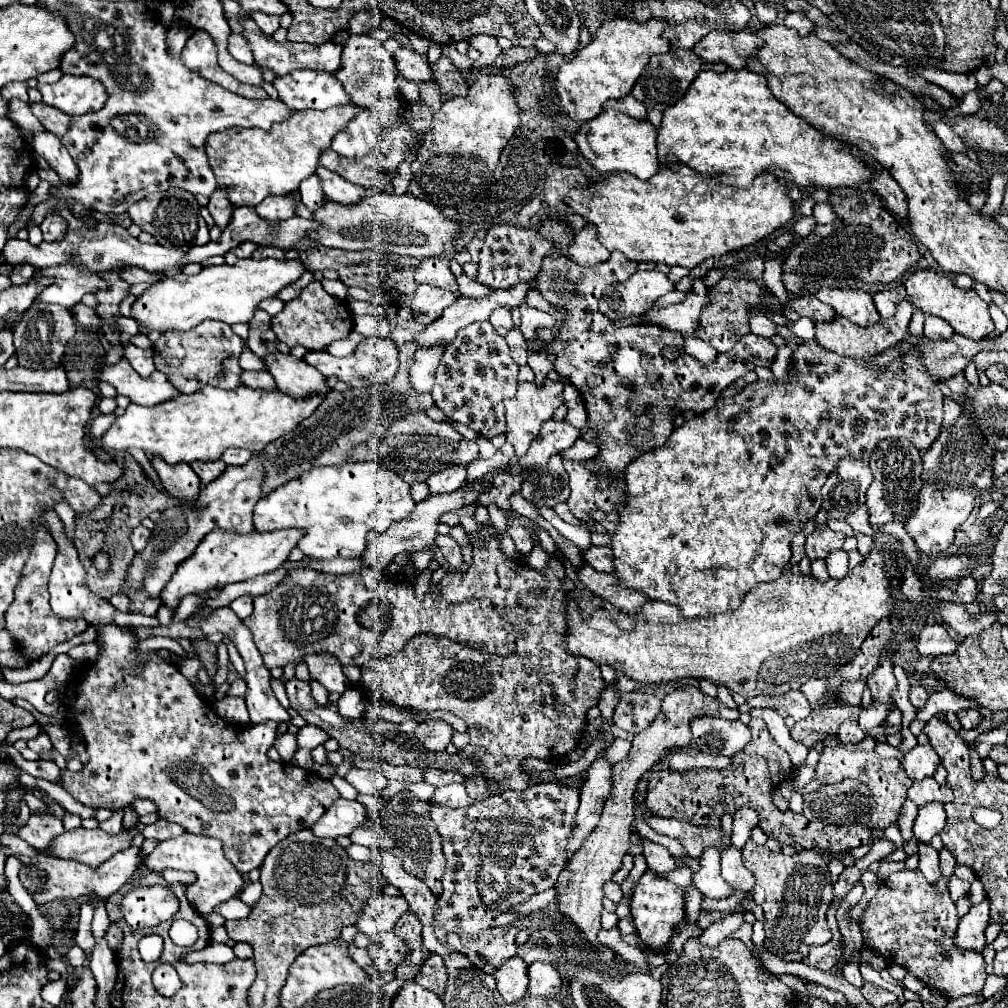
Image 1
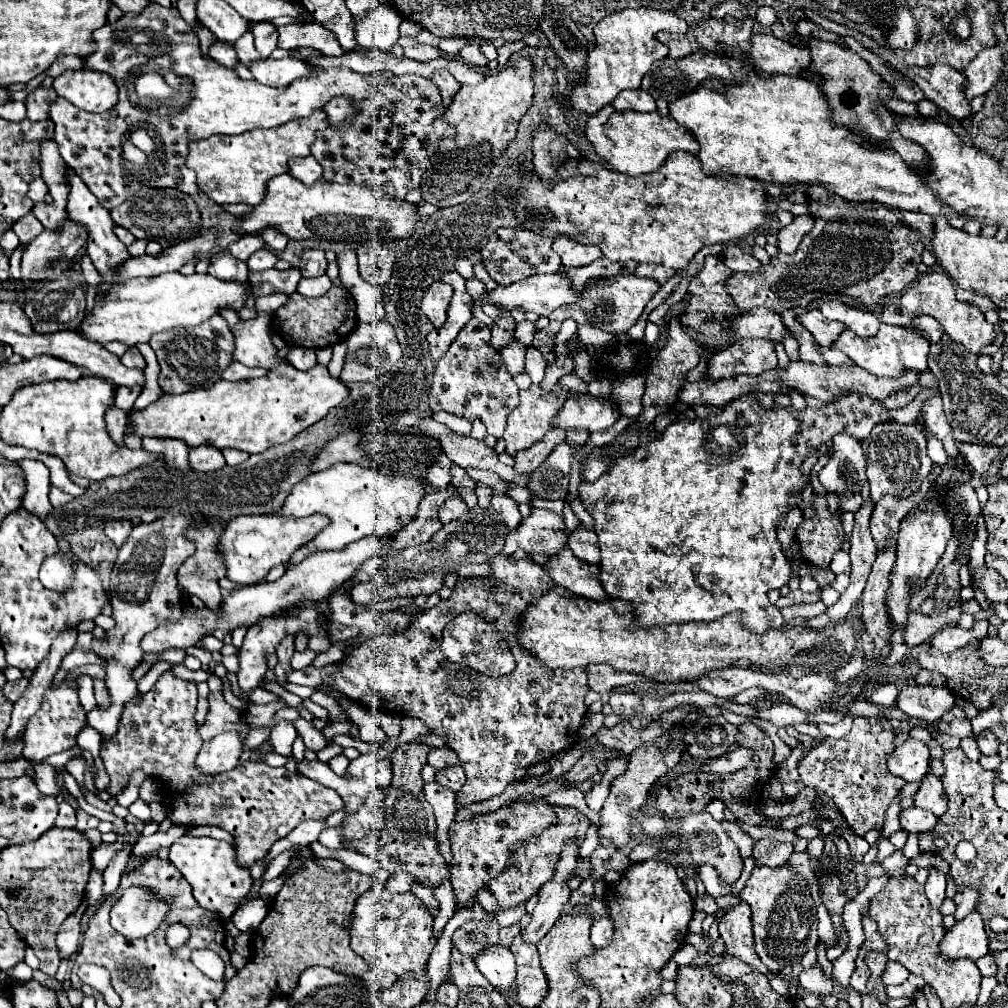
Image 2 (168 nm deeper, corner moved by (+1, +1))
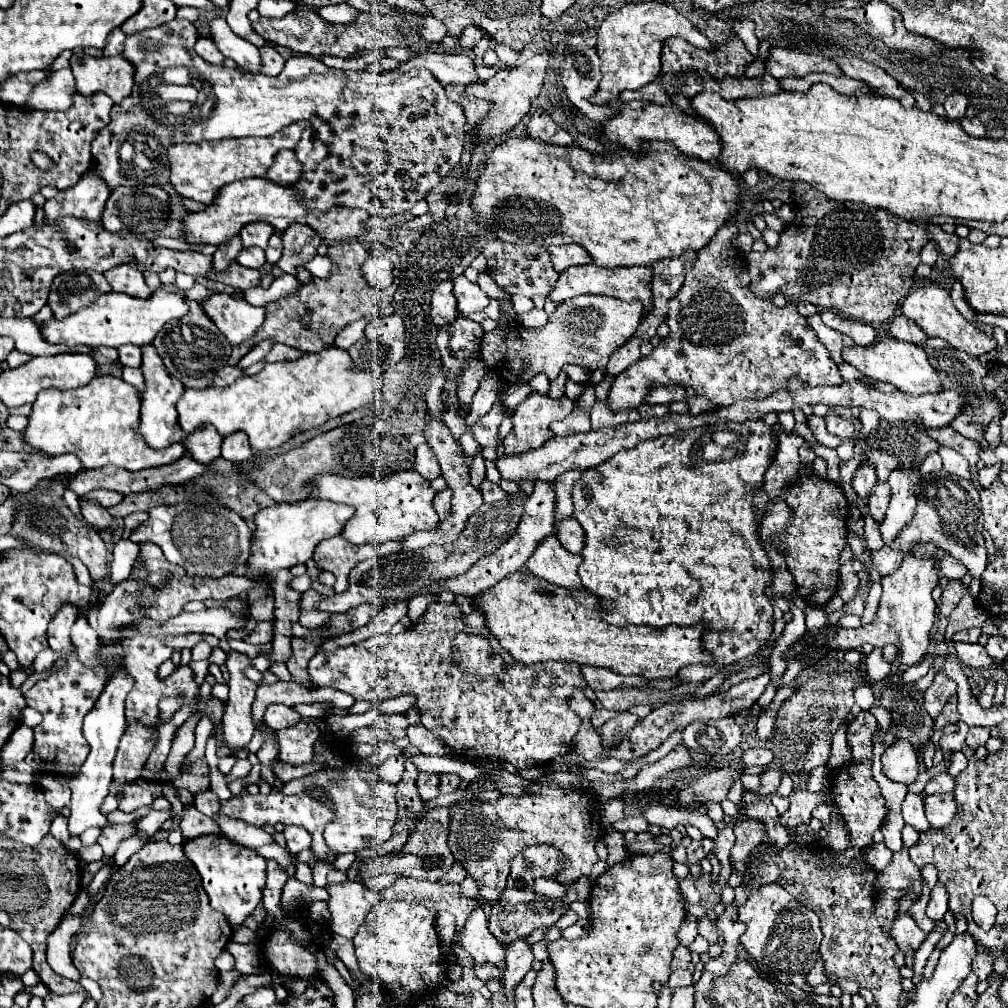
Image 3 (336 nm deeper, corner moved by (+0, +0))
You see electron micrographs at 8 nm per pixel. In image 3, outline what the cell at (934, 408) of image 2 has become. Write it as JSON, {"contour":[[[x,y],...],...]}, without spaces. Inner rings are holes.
{"contour":[[[940,446],[938,454],[942,456],[944,460],[944,470],[952,476],[958,476],[958,478],[964,478],[964,480],[972,480],[972,474],[970,474],[970,466],[968,466],[968,460],[964,456],[960,456],[956,450],[952,448],[944,448]]]}

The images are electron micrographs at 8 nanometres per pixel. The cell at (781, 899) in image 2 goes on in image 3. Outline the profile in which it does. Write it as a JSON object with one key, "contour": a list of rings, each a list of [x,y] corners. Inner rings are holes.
{"contour":[[[766,884],[758,894],[750,896],[740,908],[738,918],[746,924],[746,934],[742,936],[742,946],[750,952],[760,972],[774,982],[794,984],[804,992],[812,992],[812,986],[806,982],[806,974],[816,966],[818,948],[822,942],[820,922],[814,912],[798,906],[798,900],[790,896],[778,884]]]}

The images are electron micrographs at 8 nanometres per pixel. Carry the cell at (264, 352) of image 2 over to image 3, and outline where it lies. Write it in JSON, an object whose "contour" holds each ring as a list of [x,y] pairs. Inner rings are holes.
{"contour":[[[214,292],[208,300],[204,300],[202,310],[234,346],[254,336],[264,322],[264,308],[252,306],[244,298],[234,298],[220,292]]]}

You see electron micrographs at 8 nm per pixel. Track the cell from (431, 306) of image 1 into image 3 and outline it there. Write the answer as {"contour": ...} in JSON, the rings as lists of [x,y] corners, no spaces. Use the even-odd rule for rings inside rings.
{"contour":[[[442,282],[434,294],[432,294],[432,310],[430,310],[432,322],[436,326],[450,324],[458,318],[458,306],[456,298],[452,294],[452,282]]]}

